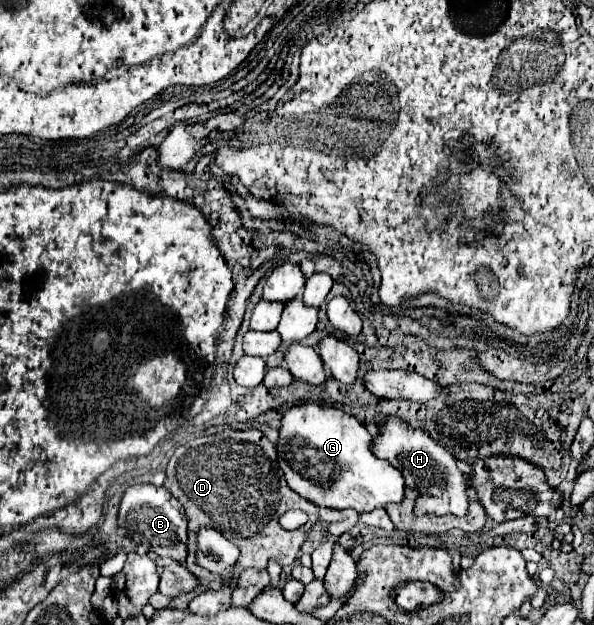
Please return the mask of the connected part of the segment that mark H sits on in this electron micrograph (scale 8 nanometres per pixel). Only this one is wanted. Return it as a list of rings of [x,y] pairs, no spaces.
[[[387,415],[387,419],[377,425],[377,435],[373,437],[373,453],[379,459],[393,463],[393,467],[401,471],[405,483],[421,491],[421,497],[415,505],[417,515],[453,513],[457,517],[463,517],[467,513],[467,477],[457,469],[453,455],[449,455],[445,447],[433,443],[433,439],[419,427],[411,427],[409,423]]]

